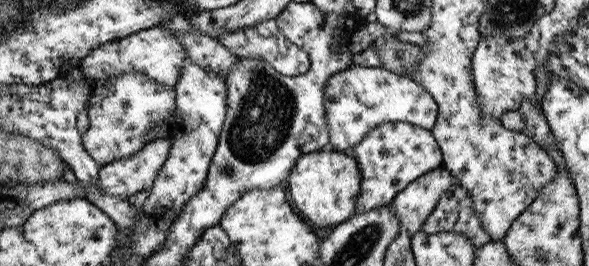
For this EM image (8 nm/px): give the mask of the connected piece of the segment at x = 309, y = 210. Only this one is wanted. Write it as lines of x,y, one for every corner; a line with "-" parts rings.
332,151
303,154
289,176
289,196
299,212
317,226
341,224
353,216
362,183
362,174
357,160
350,153

